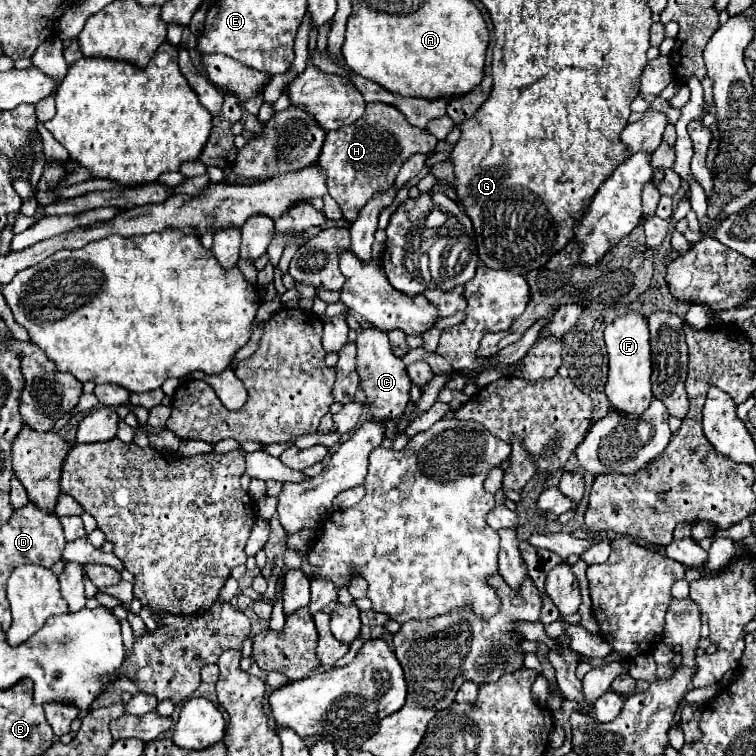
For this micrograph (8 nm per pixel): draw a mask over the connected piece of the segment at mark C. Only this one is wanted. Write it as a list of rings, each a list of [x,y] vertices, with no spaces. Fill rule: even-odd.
[[[360,328],[356,338],[356,372],[360,376],[360,388],[366,396],[368,410],[374,418],[386,420],[386,418],[398,418],[406,404],[410,402],[410,386],[412,380],[408,380],[406,366],[400,358],[394,356],[388,334],[380,332],[380,328]]]

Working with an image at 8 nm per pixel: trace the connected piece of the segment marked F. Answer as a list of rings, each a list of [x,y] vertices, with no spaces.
[[[634,310],[624,312],[614,322],[604,328],[604,340],[608,348],[608,382],[606,396],[610,400],[610,408],[620,412],[642,414],[652,400],[652,358],[650,358],[650,330],[646,316],[640,316]]]

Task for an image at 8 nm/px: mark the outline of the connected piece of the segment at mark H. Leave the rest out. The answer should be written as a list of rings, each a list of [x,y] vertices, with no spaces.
[[[370,102],[366,106],[366,114],[354,124],[326,134],[318,164],[326,172],[328,194],[338,202],[344,218],[354,220],[360,208],[376,192],[386,190],[394,184],[404,160],[418,152],[430,154],[436,144],[438,140],[430,132],[408,124],[406,116],[398,108],[382,102]]]

